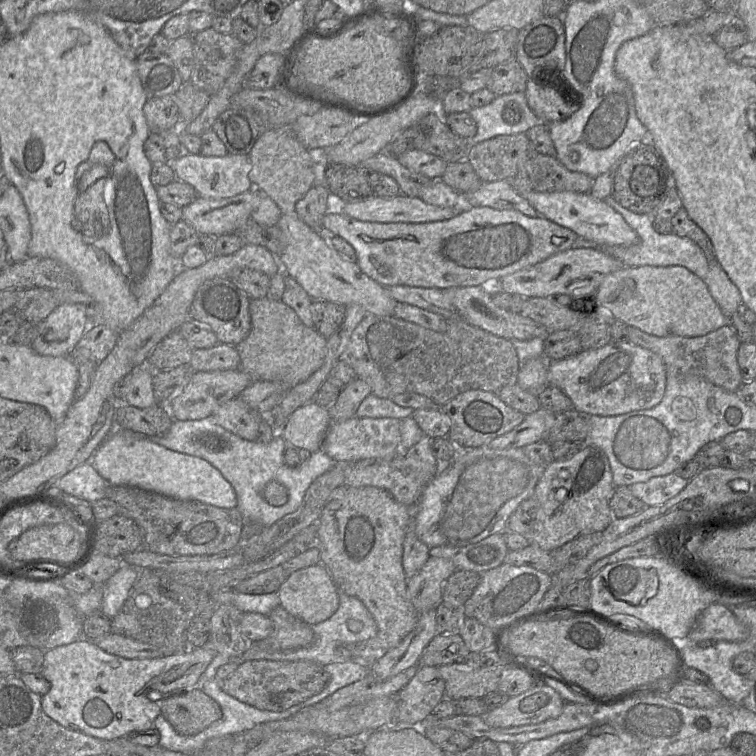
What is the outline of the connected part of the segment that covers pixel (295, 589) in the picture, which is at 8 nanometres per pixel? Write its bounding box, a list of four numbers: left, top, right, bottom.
[277,564,340,625]

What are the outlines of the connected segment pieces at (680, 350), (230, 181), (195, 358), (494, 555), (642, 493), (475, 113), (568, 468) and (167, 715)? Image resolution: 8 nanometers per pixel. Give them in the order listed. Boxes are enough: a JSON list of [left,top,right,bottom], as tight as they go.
[[629,324,743,392],[171,152,253,199],[188,343,240,373],[429,533,508,573],[629,473,689,506],[467,92,541,146],[525,444,614,551],[161,687,220,735]]

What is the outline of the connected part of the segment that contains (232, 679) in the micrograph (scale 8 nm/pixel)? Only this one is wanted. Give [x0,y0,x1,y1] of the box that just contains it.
[220,659,329,712]

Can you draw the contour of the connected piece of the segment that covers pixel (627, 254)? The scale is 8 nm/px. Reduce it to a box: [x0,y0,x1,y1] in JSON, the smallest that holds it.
[599,195,708,282]

